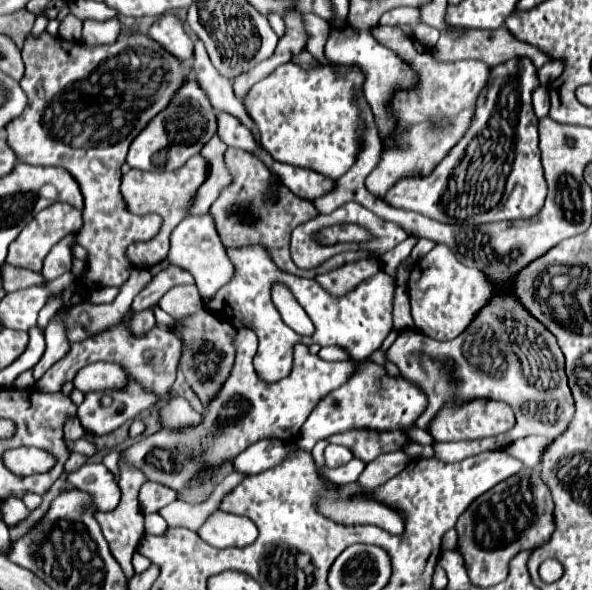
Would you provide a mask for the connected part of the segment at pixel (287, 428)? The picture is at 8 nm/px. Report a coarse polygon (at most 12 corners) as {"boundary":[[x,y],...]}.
{"boundary":[[257,335],[191,435],[159,429],[125,451],[179,491],[259,439],[297,441],[315,403],[363,363],[295,345],[291,375],[259,381]]}

